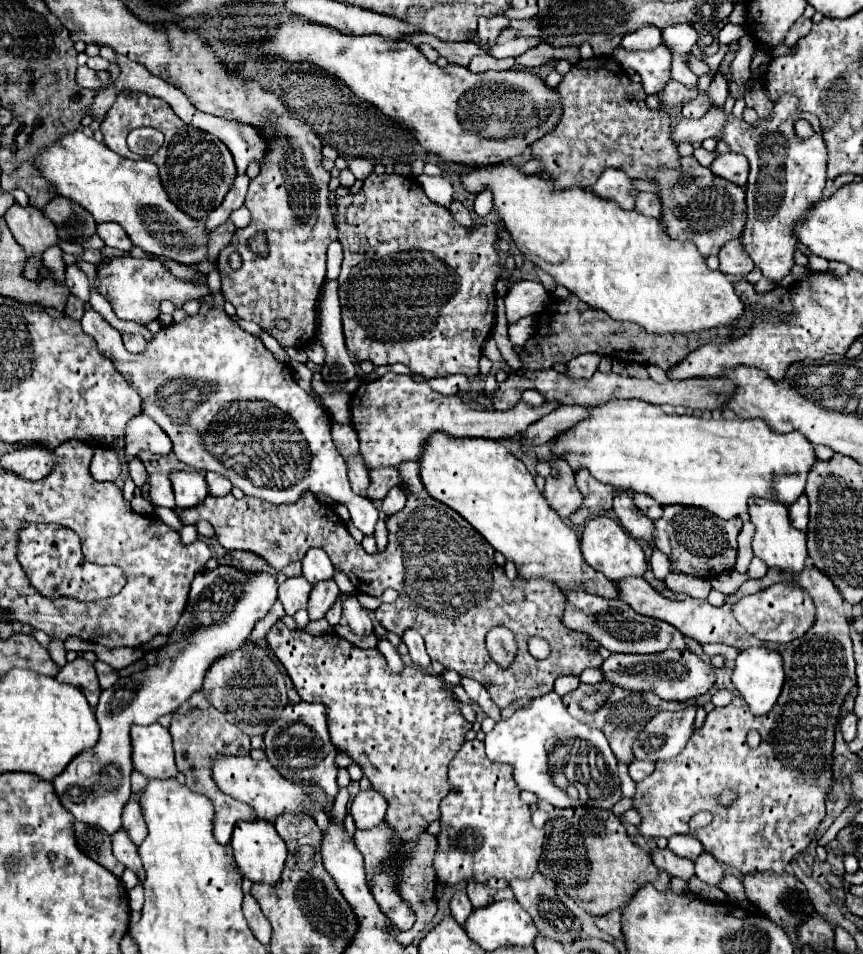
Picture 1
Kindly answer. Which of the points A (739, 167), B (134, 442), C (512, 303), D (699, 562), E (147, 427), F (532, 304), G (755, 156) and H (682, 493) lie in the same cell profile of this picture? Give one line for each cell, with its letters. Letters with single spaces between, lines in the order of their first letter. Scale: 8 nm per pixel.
A
B E
C F
D
G
H

